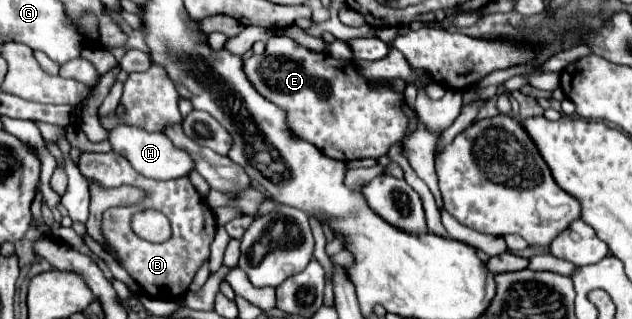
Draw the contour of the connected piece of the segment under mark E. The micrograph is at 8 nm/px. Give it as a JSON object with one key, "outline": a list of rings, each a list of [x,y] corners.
{"outline":[[[272,37],[262,55],[252,55],[244,61],[244,73],[264,99],[272,101],[286,113],[286,123],[290,129],[304,141],[316,145],[330,159],[344,163],[364,157],[376,159],[380,155],[386,155],[386,149],[394,141],[400,141],[406,131],[406,115],[400,111],[400,105],[404,101],[402,93],[396,93],[384,85],[374,89],[370,81],[358,75],[352,61],[338,61],[326,53],[310,51],[290,37]]]}

